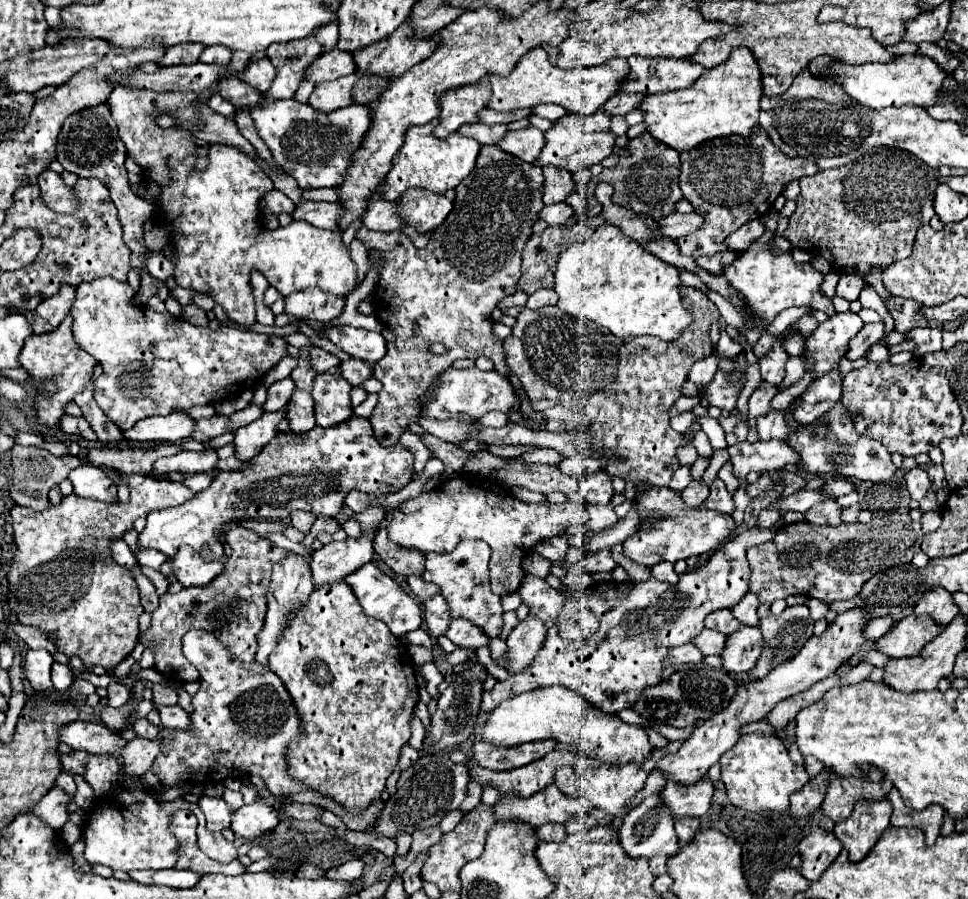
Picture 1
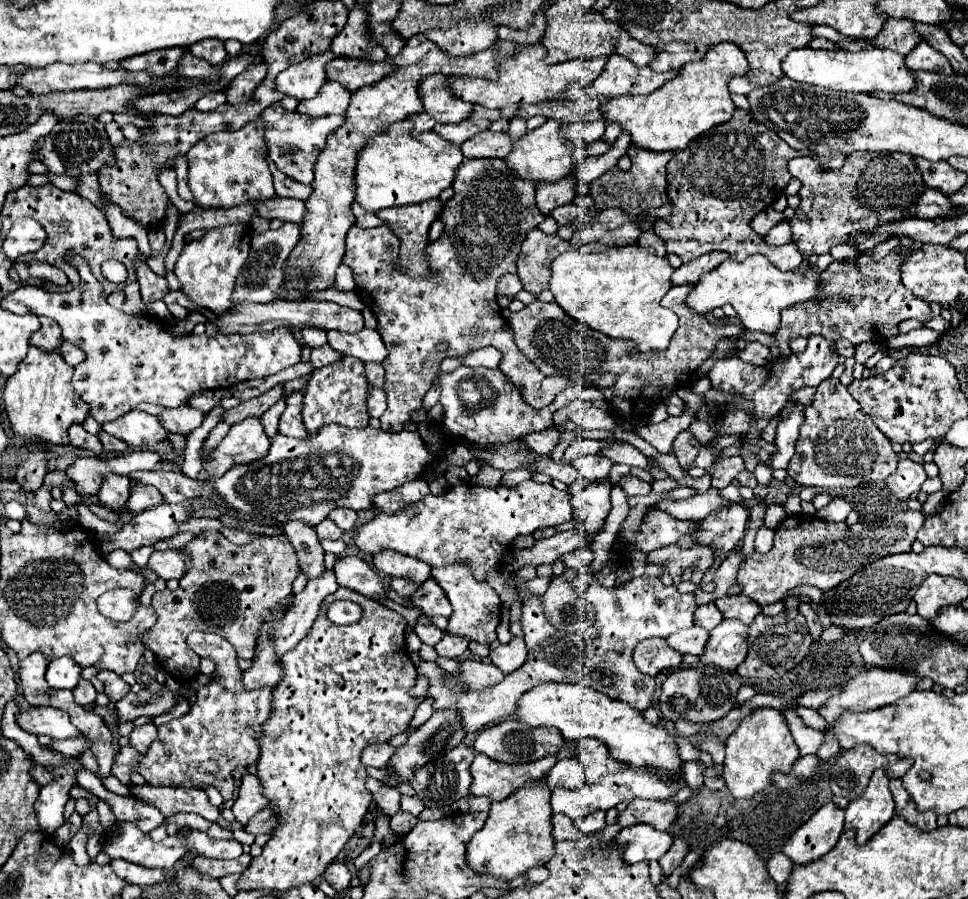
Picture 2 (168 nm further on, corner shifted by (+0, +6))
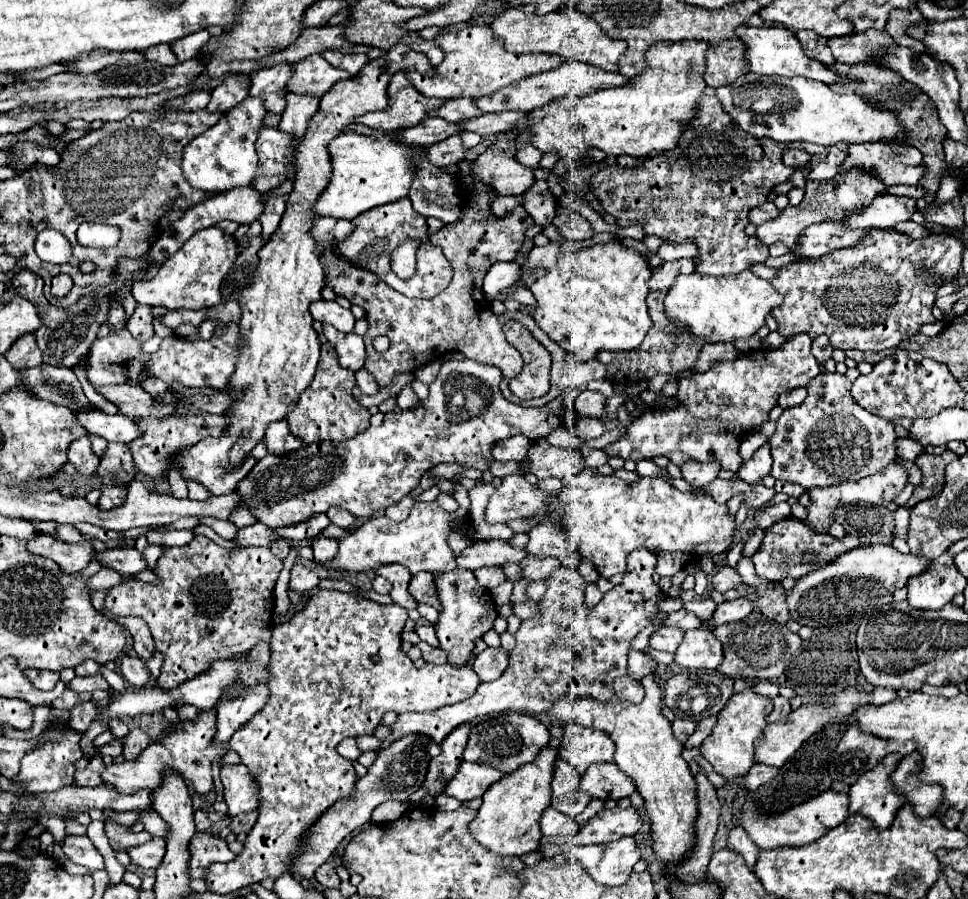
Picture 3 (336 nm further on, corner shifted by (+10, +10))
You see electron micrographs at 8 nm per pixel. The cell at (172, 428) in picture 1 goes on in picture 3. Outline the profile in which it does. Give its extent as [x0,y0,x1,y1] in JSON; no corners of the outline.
[76,410,140,444]

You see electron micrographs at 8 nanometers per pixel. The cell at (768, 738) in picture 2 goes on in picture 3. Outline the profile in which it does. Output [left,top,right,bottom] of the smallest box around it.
[700,690,772,780]

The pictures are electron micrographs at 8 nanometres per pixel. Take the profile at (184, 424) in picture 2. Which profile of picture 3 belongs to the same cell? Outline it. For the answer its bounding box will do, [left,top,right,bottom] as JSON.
[98,384,174,418]

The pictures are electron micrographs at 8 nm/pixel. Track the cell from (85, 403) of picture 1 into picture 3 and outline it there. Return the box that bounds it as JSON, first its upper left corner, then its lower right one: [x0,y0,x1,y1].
[98,443,136,486]

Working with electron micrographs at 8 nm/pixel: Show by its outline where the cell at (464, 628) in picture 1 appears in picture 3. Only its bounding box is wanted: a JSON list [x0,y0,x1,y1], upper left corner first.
[418,642,446,664]

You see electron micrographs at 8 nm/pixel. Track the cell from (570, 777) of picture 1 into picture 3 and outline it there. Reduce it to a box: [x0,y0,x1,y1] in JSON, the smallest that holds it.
[552,756,580,796]

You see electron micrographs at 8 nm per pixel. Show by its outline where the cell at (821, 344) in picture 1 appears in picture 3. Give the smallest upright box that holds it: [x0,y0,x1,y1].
[606,334,820,472]

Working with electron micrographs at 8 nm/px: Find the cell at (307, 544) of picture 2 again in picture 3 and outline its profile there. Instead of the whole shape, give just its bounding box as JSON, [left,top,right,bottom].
[288,564,320,594]

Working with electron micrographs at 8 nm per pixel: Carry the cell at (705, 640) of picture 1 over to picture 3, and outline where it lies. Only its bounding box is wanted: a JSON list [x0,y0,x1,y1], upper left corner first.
[650,626,684,652]

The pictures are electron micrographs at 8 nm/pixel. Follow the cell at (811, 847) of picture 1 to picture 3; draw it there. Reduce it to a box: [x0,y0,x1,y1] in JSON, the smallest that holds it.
[740,790,848,848]

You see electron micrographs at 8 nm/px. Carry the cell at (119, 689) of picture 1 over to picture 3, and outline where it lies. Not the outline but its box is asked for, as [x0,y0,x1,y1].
[74,660,100,676]

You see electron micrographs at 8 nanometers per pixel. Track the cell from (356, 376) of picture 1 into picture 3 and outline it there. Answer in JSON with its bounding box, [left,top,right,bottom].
[356,370,378,394]

